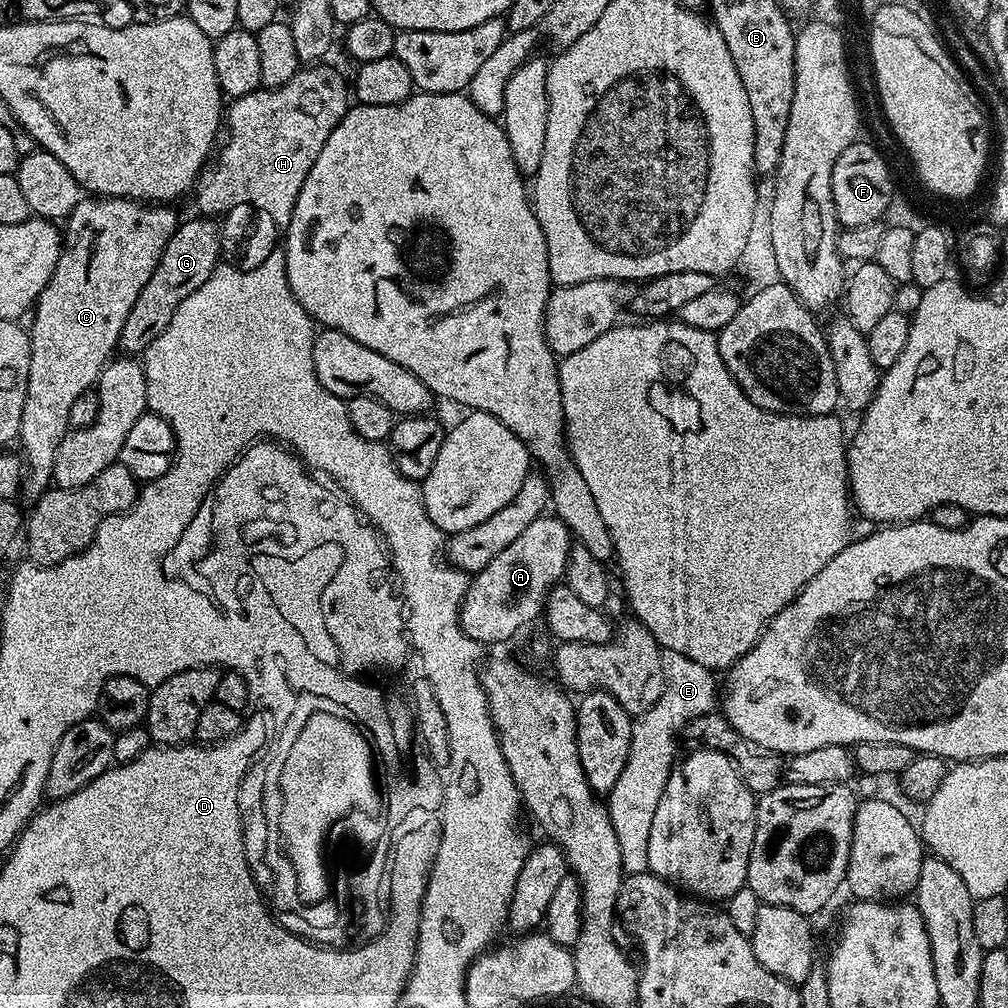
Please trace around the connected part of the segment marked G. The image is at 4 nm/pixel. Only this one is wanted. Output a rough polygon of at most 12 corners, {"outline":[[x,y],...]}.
{"outline":[[177,227],[118,345],[142,354],[221,263],[222,228]]}

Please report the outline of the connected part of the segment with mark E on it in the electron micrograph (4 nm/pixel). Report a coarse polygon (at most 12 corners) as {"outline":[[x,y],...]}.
{"outline":[[663,649],[606,796],[624,871],[648,871],[676,740],[718,704],[713,669]]}

